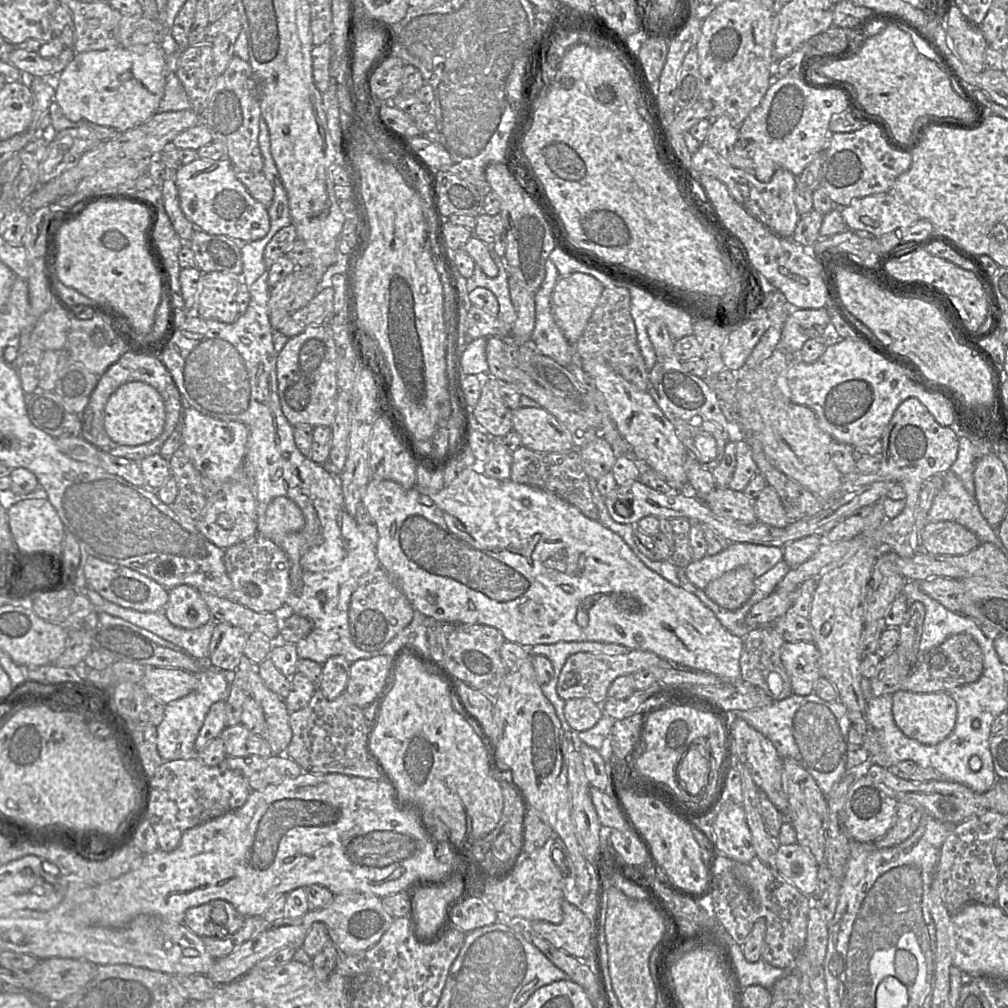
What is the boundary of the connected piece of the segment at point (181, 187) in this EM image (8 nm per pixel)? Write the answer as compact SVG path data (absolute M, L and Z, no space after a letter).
M197 158L177 170L175 183L181 209L197 229L245 242L260 240L269 232L268 209L248 193L237 178L228 158L221 160Z

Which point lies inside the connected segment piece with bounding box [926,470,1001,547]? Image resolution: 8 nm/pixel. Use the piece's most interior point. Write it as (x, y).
(953, 502)

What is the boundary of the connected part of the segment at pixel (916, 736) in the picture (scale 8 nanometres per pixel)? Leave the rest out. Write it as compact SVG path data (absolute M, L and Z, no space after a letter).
M898 691L893 694L892 714L896 725L908 738L924 745L936 745L953 731L957 719L957 705L951 694L944 691Z

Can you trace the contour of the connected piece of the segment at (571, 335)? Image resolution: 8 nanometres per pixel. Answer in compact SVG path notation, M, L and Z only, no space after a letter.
M576 272L562 276L551 295L551 313L564 337L576 344L605 286L594 276Z

